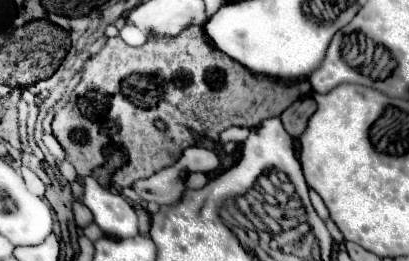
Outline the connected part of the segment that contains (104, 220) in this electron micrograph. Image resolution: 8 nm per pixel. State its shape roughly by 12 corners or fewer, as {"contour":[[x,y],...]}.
{"contour":[[83,178],[83,204],[113,238],[137,236],[137,216],[121,196]]}

